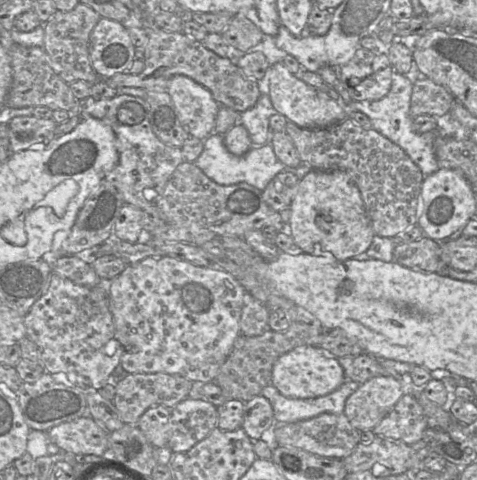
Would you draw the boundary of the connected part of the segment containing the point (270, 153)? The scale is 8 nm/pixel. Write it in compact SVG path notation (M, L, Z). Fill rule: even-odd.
M218 133L210 134L204 139L204 149L194 164L204 174L220 185L232 185L246 182L251 186L263 191L268 183L287 167L277 158L272 145L268 142L262 146L253 146L246 154L236 156L230 153L225 144L223 135Z

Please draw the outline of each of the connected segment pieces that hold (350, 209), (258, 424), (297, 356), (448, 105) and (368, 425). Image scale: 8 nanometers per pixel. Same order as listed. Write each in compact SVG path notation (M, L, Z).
M313 169L297 185L290 204L291 217L285 228L303 252L312 255L333 254L338 260L347 260L364 253L375 236L365 205L355 180L345 171Z
M257 395L244 403L244 415L241 427L252 440L261 439L262 433L274 428L273 408L267 398Z
M318 346L296 347L280 356L273 365L271 384L290 398L315 398L327 395L345 382L345 374L338 358Z
M421 77L414 82L410 115L413 119L420 115L440 117L450 113L455 101L455 97L443 86Z
M374 377L348 397L344 414L358 431L372 430L404 394L404 385L398 378Z

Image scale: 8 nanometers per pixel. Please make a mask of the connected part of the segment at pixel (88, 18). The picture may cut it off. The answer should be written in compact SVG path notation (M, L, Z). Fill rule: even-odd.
M78 3L74 9L56 11L45 23L43 48L49 57L54 71L67 84L83 80L89 84L101 79L94 71L89 57L90 34L99 21L100 16L88 5Z

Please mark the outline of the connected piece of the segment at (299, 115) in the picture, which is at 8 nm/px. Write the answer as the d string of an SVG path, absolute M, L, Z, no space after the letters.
M275 63L269 67L261 82L275 111L302 128L323 128L347 118L347 112L333 99L319 89L296 78L284 65Z

